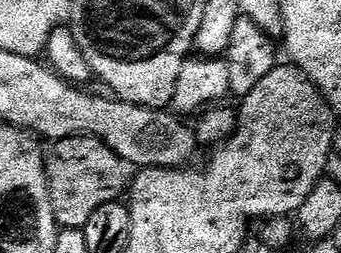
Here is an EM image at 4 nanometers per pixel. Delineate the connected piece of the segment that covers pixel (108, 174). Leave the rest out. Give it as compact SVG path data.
M67 136L63 140L54 141L47 160L47 185L51 191L51 205L55 222L60 228L81 228L87 225L90 216L105 206L105 202L120 199L129 188L128 165L111 149L104 140L97 136Z

